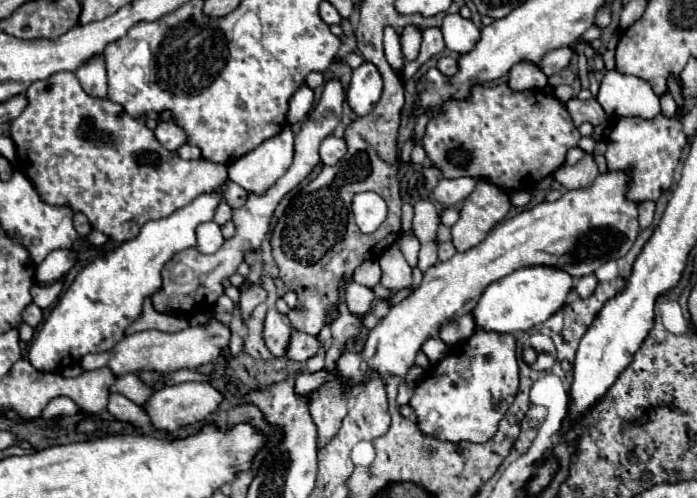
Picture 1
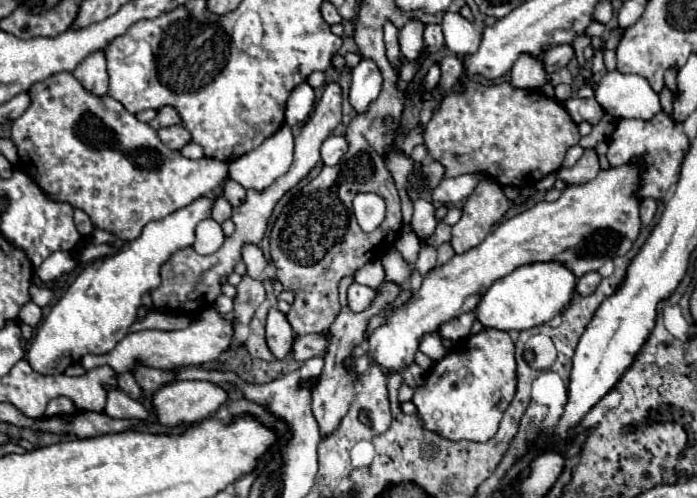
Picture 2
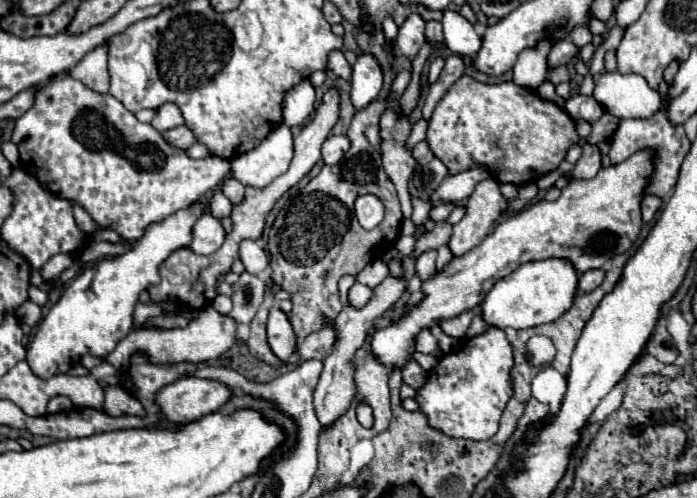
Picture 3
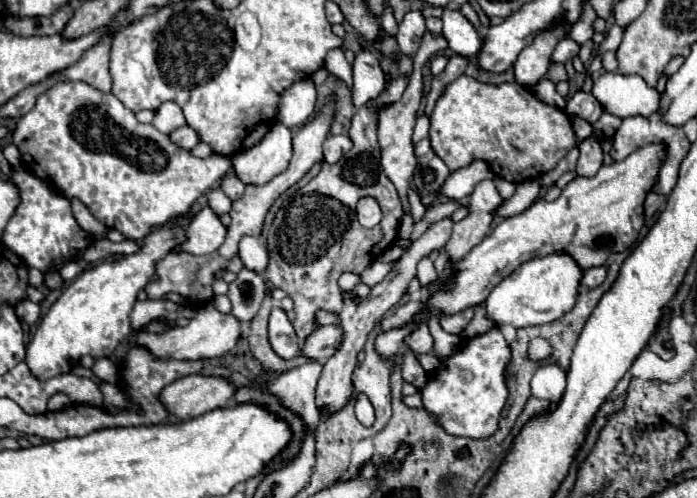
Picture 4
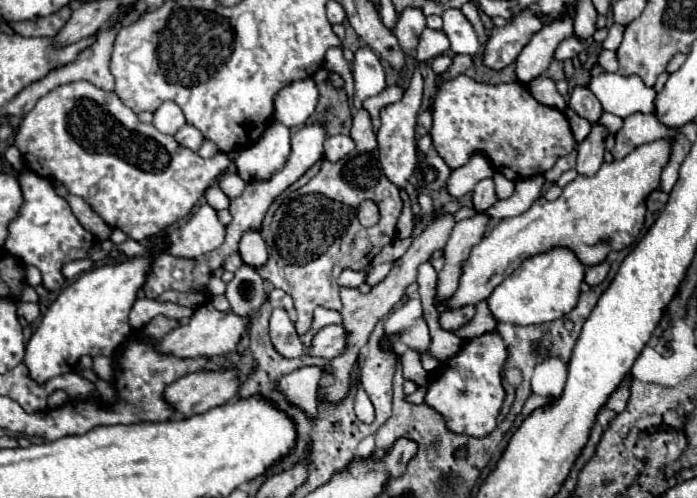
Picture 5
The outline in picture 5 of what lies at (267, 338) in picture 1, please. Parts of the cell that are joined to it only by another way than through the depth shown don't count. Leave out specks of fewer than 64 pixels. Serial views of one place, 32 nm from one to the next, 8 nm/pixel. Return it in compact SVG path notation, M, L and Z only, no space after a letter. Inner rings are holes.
M274 308L270 316L270 340L278 354L284 358L296 358L302 356L304 346L300 342L300 336L294 330L292 320L288 318L284 308Z

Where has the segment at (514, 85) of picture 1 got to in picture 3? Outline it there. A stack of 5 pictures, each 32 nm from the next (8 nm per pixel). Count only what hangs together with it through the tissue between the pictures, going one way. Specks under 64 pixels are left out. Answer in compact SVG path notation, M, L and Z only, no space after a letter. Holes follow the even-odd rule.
M540 42L538 48L524 50L512 68L512 82L518 86L536 90L546 80L546 74L548 74L546 56L550 48L552 48L552 42Z

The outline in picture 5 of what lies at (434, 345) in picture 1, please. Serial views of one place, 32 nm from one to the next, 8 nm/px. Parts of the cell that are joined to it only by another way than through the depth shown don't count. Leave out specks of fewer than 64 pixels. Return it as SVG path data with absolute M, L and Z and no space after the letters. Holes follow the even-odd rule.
M410 298L404 306L396 308L384 322L384 330L388 334L400 334L402 344L416 352L428 352L430 334L422 314L422 304L418 298Z

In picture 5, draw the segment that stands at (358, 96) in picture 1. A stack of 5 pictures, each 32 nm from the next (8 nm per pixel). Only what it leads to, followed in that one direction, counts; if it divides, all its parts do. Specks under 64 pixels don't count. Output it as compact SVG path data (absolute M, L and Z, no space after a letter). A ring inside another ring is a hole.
M362 46L356 52L352 70L354 70L354 106L360 108L366 98L376 96L386 88L384 68L380 64L380 58L372 50L368 46Z

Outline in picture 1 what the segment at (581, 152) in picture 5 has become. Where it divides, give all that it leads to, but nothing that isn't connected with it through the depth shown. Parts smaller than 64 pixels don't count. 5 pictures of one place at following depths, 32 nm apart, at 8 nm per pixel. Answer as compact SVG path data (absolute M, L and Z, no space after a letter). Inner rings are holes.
M584 154L584 158L578 164L574 164L574 166L564 164L554 172L554 180L560 182L564 190L586 188L594 182L596 176L598 176L598 166L596 166L592 154Z

